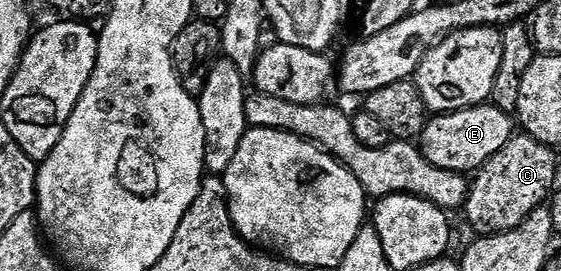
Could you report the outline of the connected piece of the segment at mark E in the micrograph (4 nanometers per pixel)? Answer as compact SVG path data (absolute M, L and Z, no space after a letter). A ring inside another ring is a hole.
M487 102L462 106L457 111L427 119L420 137L420 147L423 156L438 167L466 174L469 168L481 169L500 150L504 150L515 132L513 118L504 109L497 108L494 102Z

